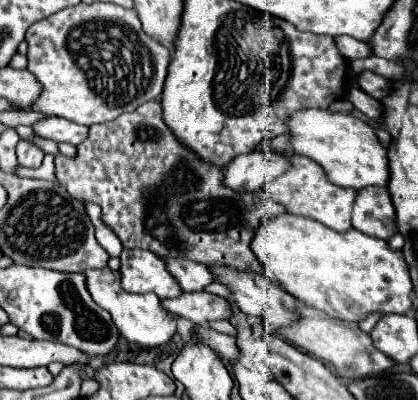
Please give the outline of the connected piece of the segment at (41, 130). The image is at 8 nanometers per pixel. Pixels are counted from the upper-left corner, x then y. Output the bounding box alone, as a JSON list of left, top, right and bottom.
[31,118,89,146]

